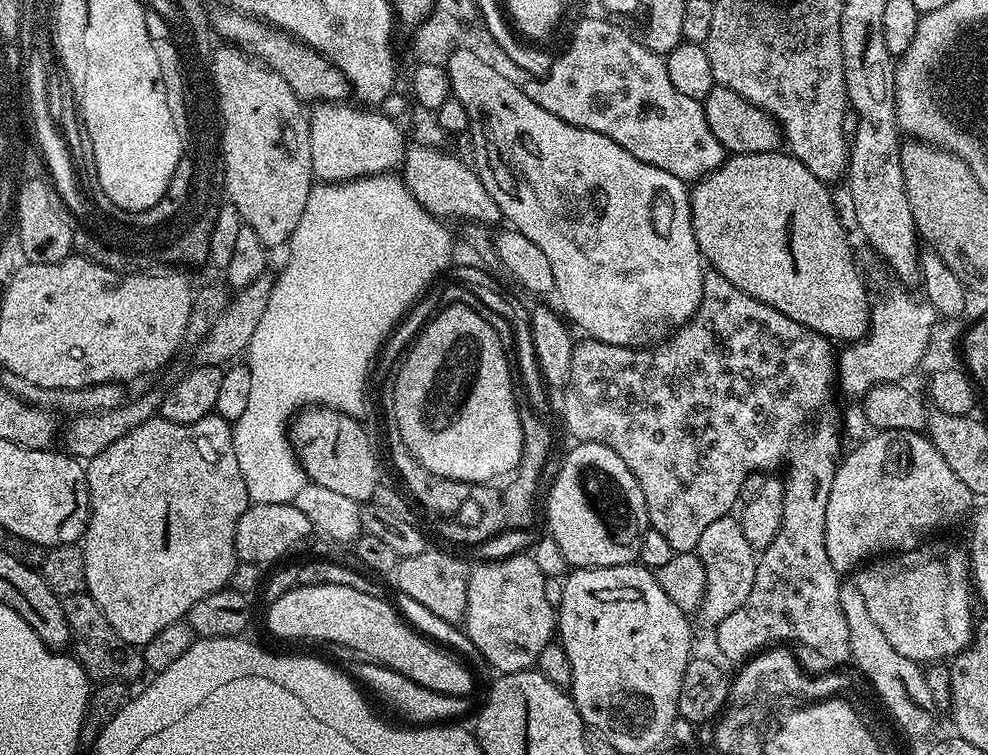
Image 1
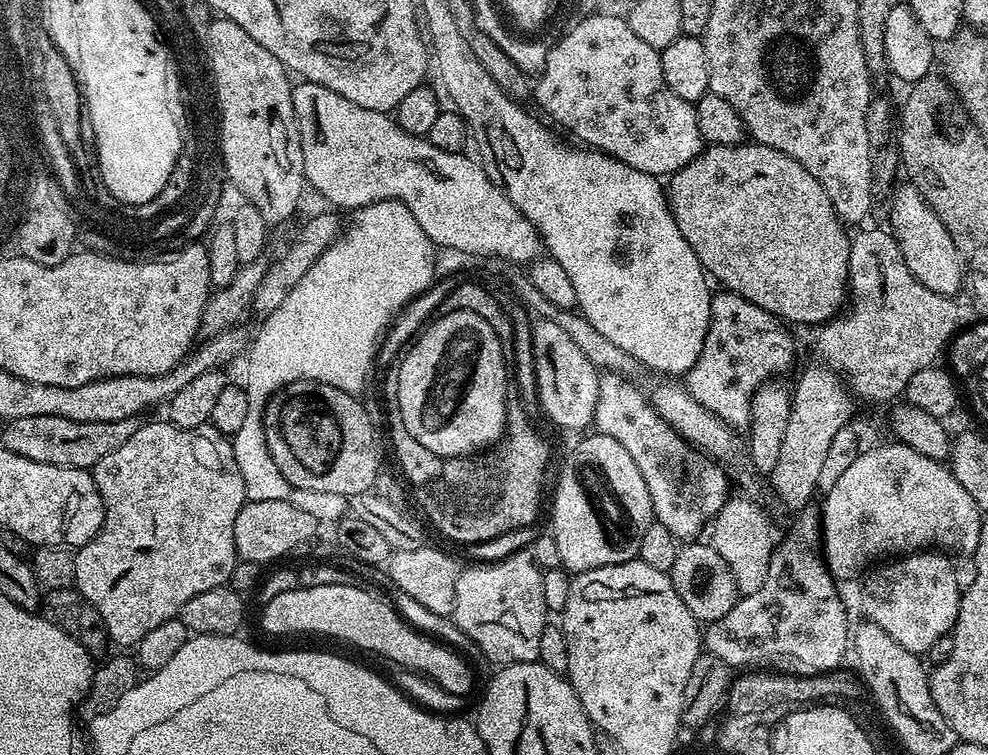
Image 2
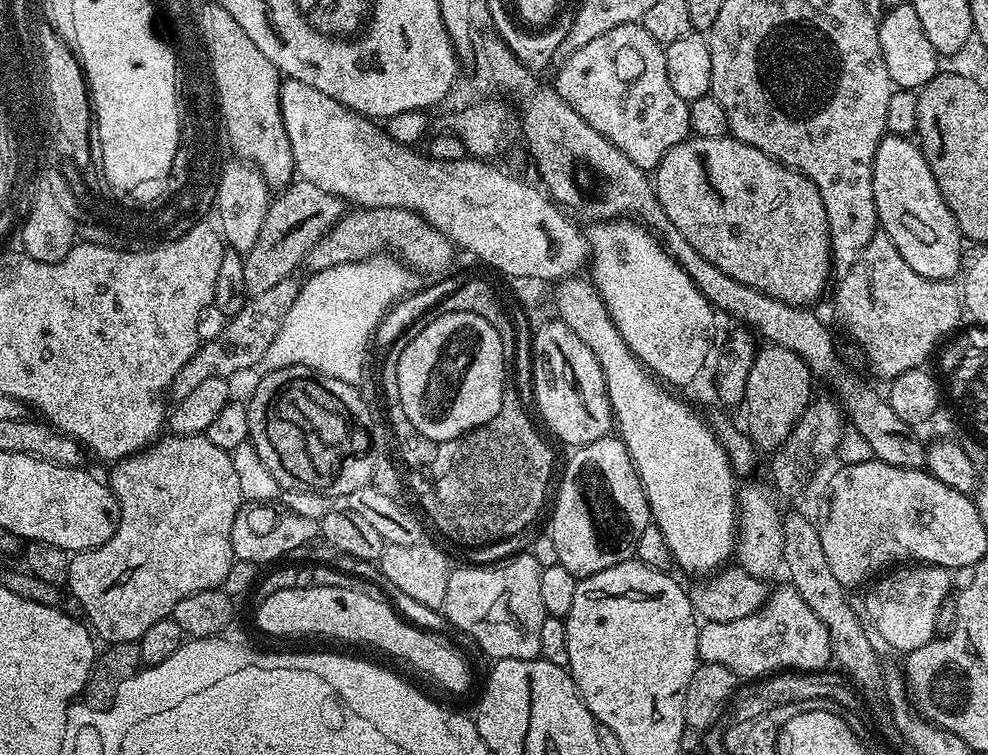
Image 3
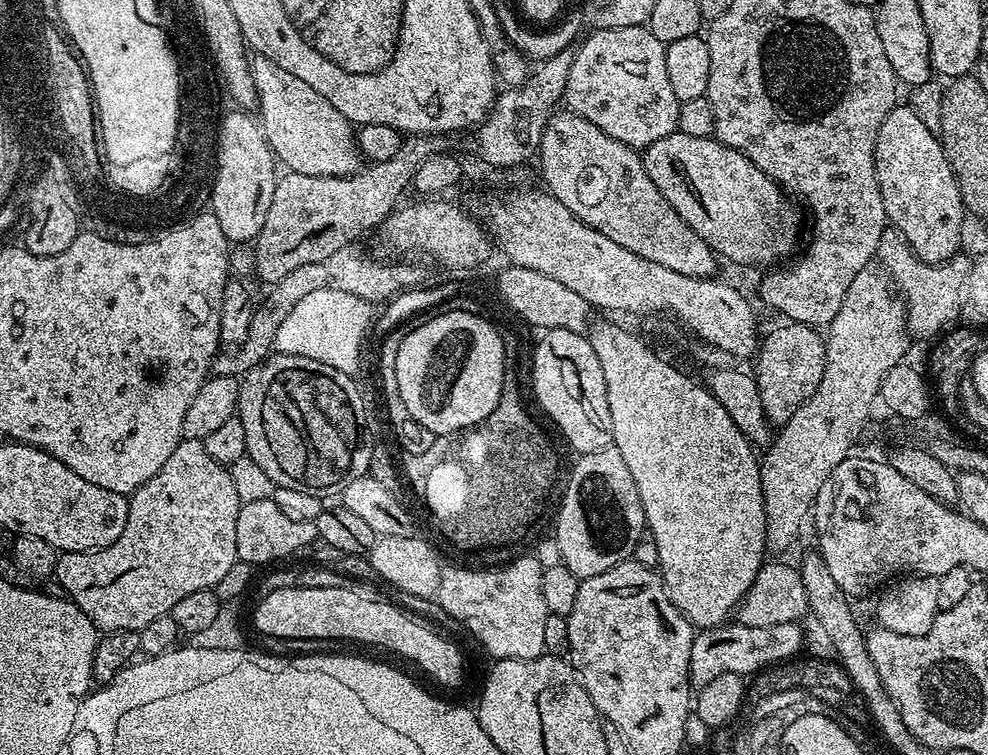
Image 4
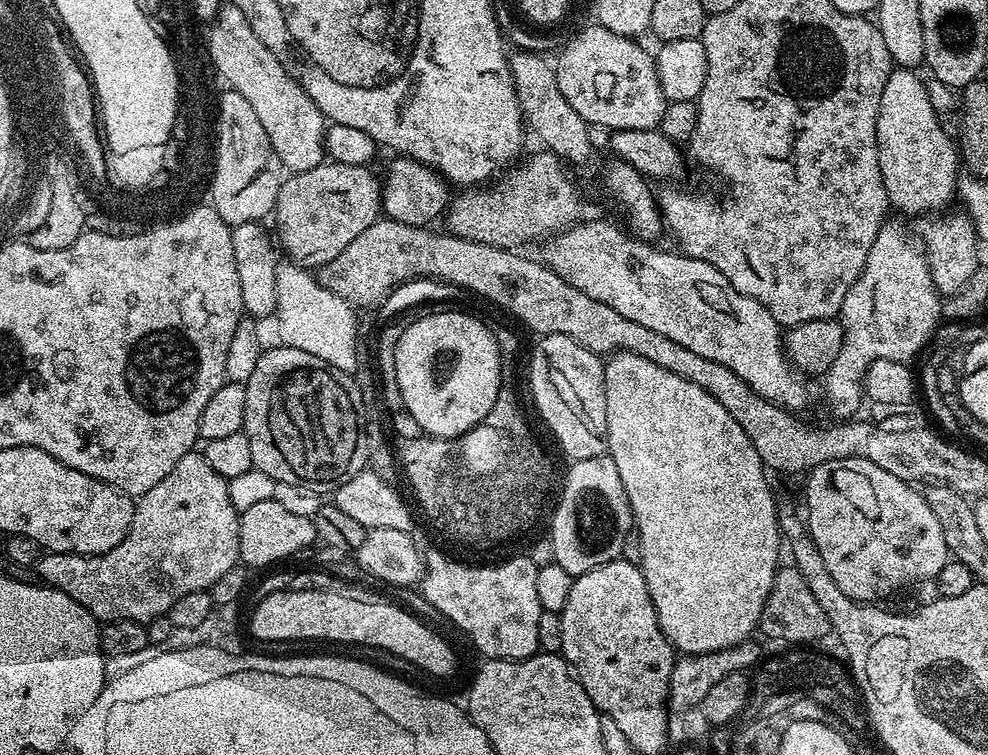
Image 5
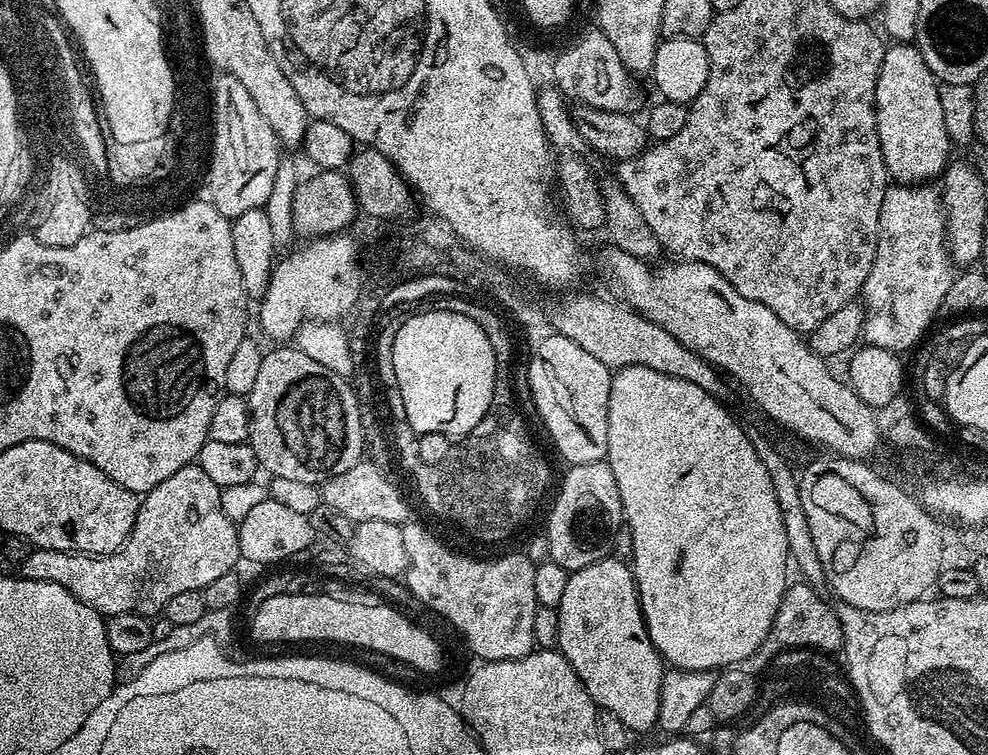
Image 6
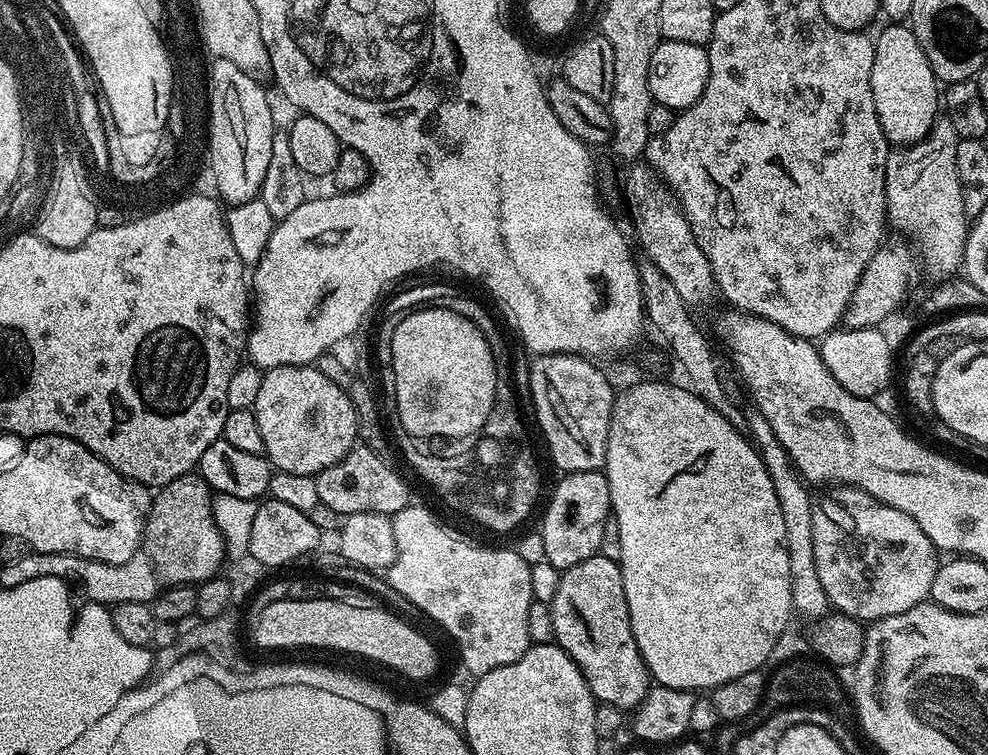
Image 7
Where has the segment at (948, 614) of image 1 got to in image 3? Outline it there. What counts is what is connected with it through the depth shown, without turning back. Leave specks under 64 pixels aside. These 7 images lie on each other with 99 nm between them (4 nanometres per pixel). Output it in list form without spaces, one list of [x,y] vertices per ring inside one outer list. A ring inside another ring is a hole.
[[[923,564],[902,566],[877,579],[864,596],[864,608],[877,634],[900,654],[913,652],[930,643],[936,636],[934,620],[938,618],[938,610],[951,593],[948,591],[952,588],[952,576],[947,568]]]

